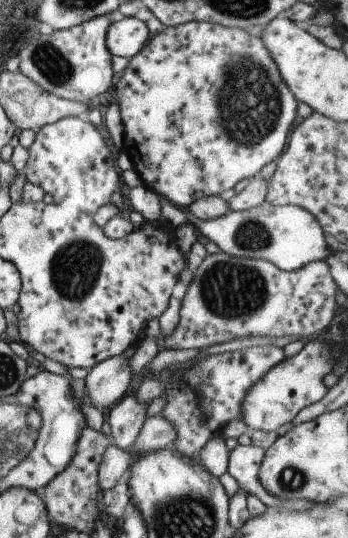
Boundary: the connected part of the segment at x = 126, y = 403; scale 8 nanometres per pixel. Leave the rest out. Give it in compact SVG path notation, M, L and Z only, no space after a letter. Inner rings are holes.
M136 392L123 395L123 398L109 412L111 442L119 448L130 451L137 433L148 417L148 404L139 402Z

